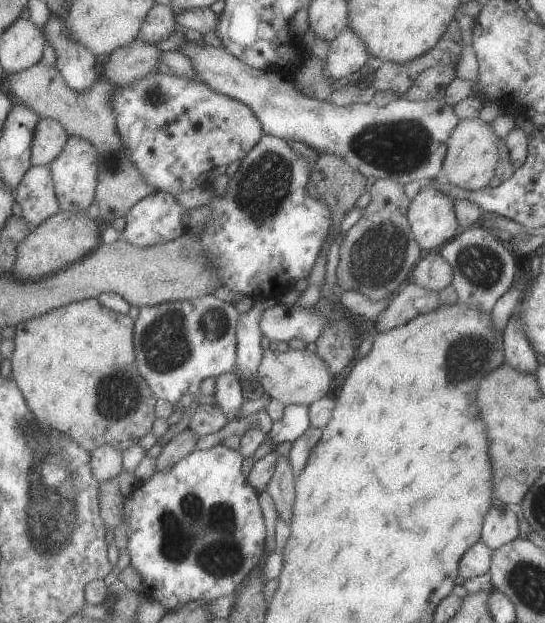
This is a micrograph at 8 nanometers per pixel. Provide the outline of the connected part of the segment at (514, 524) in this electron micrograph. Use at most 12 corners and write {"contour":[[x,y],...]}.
{"contour":[[492,505],[481,541],[494,551],[517,539],[517,509]]}

